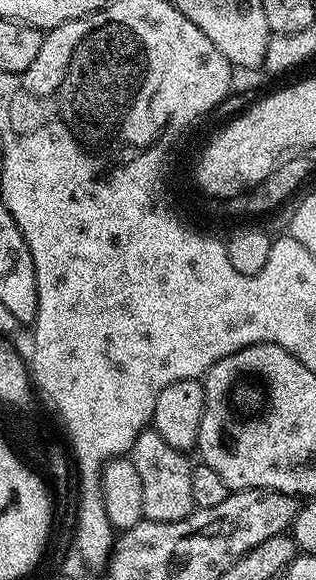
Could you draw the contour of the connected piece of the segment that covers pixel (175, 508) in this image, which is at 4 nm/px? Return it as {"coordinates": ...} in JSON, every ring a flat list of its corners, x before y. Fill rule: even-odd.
{"coordinates":[[154,428,144,430,134,440,130,457,142,479,142,512,149,522,177,522,192,513,194,496,190,493,193,463,187,453,170,448]]}

